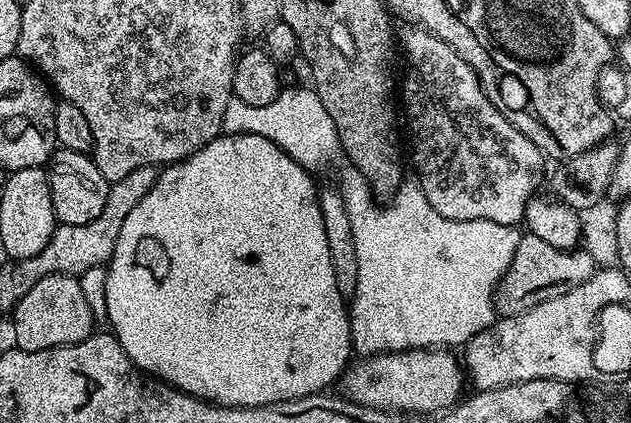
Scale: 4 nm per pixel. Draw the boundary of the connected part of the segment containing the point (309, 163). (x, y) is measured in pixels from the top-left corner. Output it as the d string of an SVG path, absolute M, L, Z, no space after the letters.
M284 87L265 106L249 106L240 96L232 95L225 106L223 132L229 136L237 134L257 134L261 138L269 138L293 162L297 162L308 172L318 173L318 168L327 168L331 164L331 152L340 151L339 135L333 126L333 118L329 118L329 110L321 106L321 98L316 94L314 87L287 88Z

